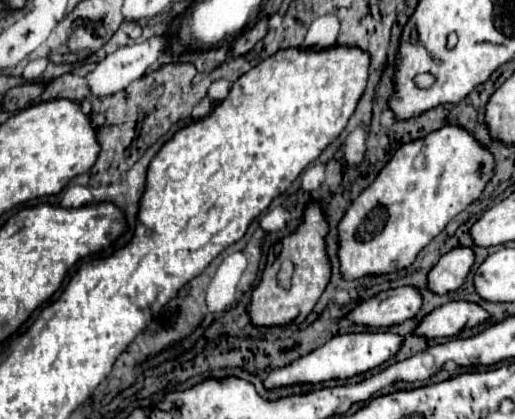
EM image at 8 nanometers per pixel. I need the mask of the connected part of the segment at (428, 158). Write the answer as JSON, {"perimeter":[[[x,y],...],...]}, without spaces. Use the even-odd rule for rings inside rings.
{"perimeter":[[[442,127],[424,139],[402,145],[378,173],[376,181],[358,195],[338,223],[338,261],[342,279],[354,281],[366,275],[386,275],[410,267],[422,247],[426,247],[460,211],[480,197],[492,173],[494,159],[490,151],[482,147],[464,127]]]}

